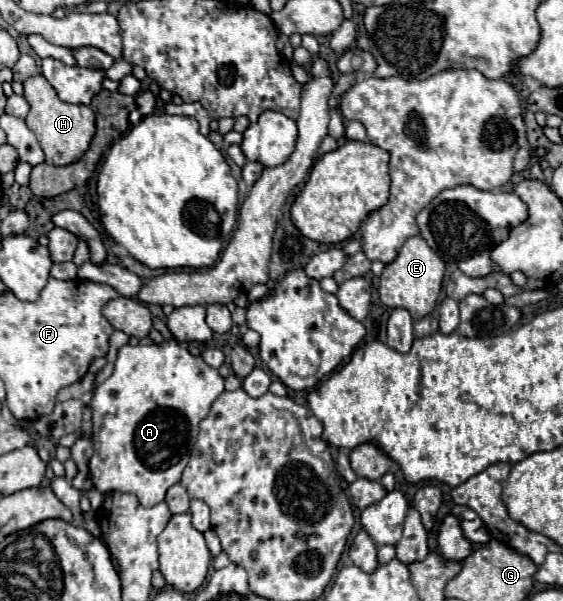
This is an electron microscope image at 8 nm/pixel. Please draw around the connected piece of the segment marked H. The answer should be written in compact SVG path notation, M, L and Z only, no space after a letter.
M41 74L27 78L23 82L23 90L25 90L25 100L31 106L31 110L27 114L27 128L37 136L37 140L45 152L45 162L55 164L55 166L67 166L67 164L79 160L95 134L93 110L83 104L67 104L67 102L59 100L55 88Z

